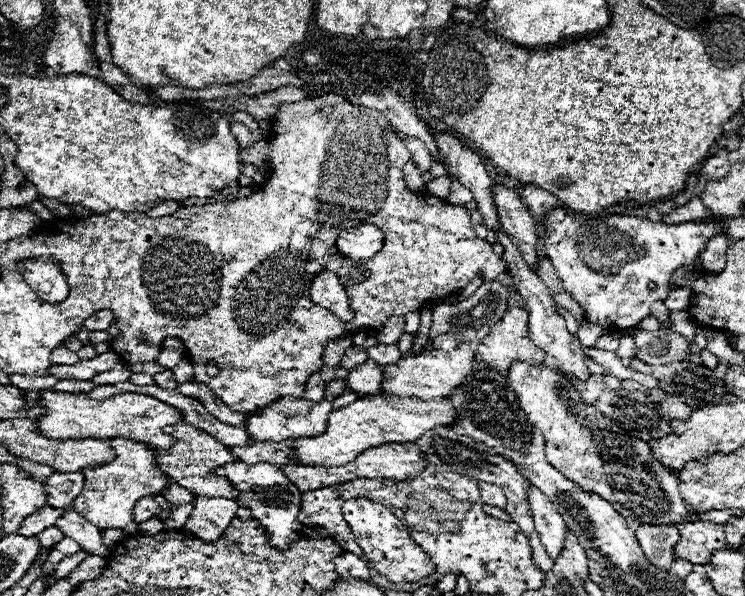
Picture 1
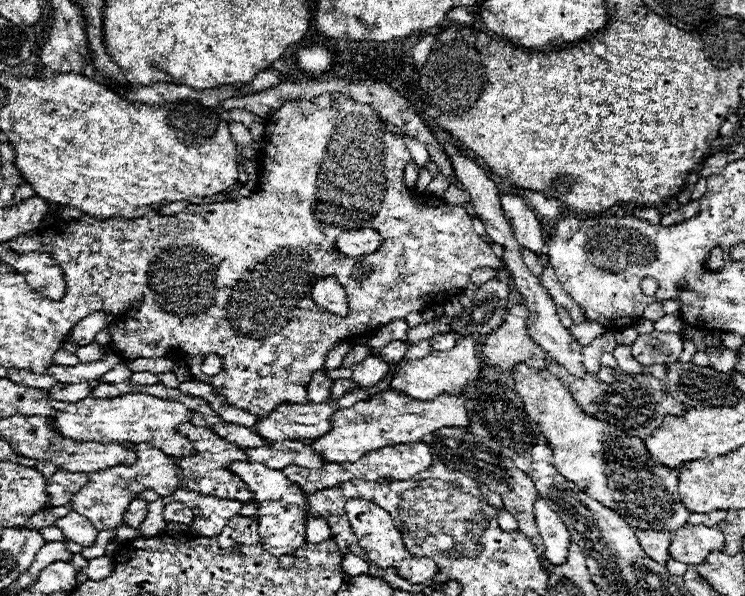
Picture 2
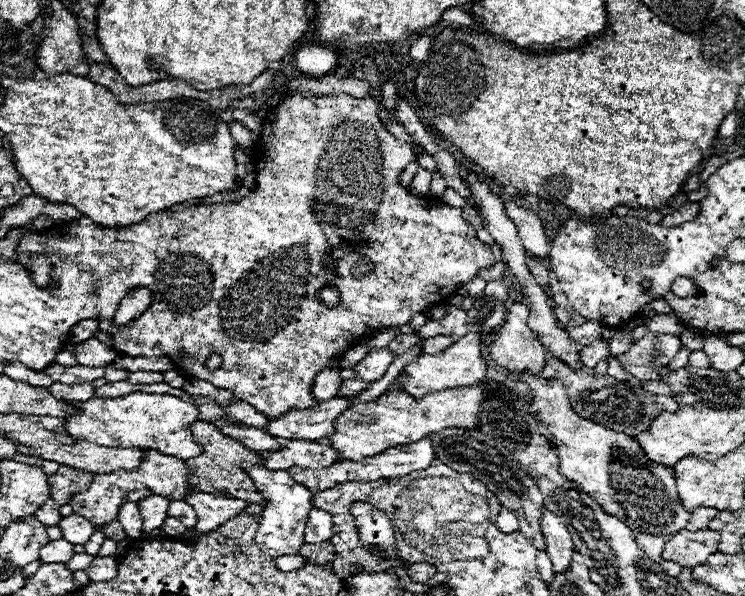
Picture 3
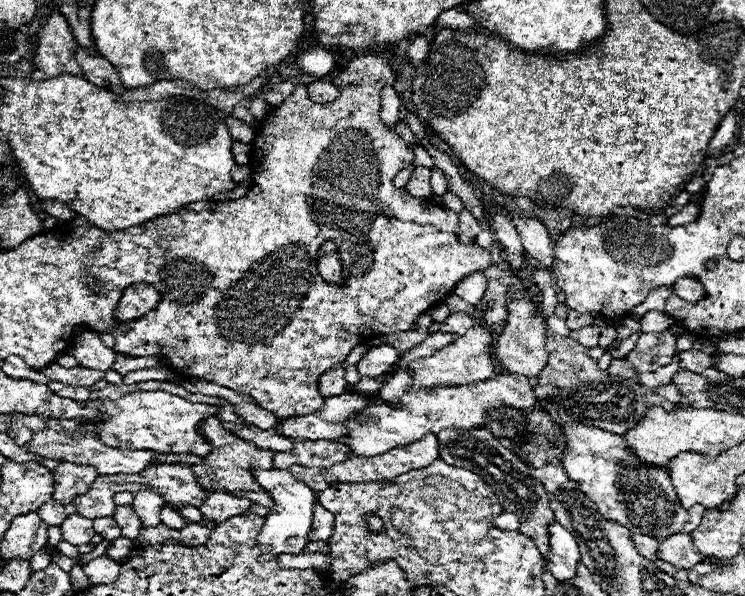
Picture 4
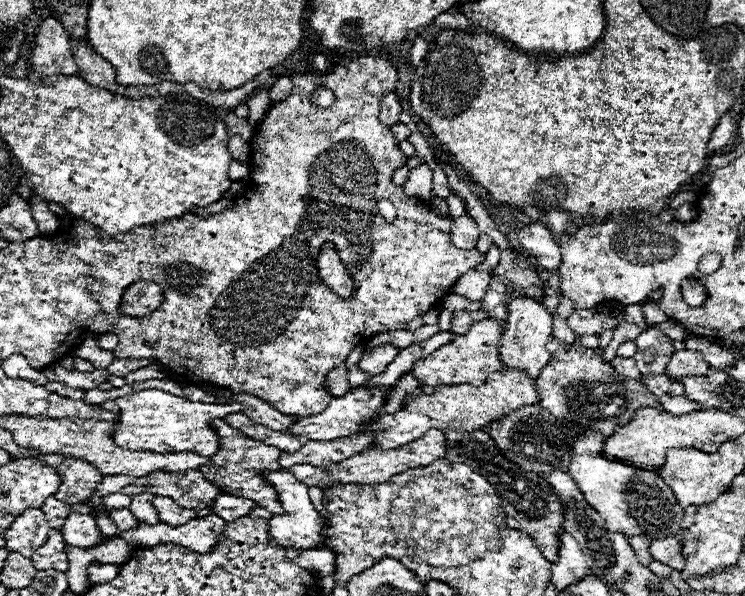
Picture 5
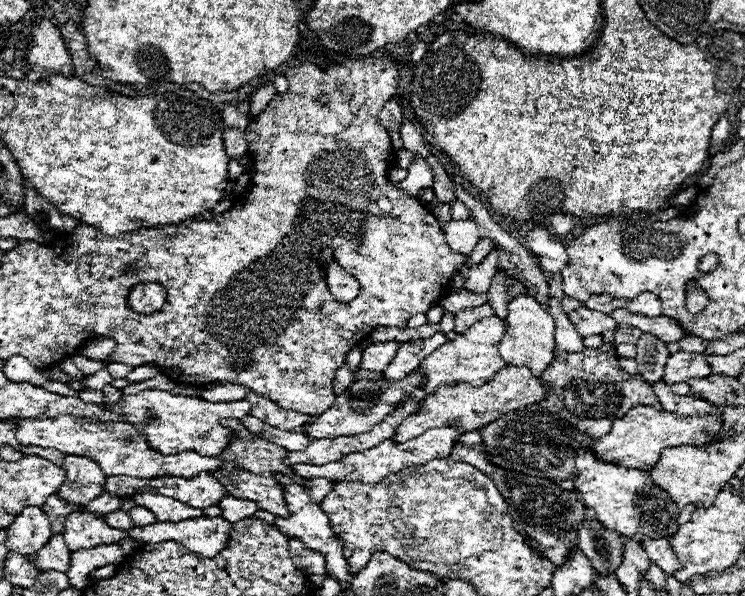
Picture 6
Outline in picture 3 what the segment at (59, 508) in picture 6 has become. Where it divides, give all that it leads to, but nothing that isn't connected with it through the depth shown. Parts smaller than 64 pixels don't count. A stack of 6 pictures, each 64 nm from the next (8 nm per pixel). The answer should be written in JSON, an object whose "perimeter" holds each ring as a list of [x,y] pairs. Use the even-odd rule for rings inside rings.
{"perimeter":[[[48,500],[48,504],[44,504],[44,508],[40,508],[40,512],[36,512],[36,520],[40,520],[42,524],[56,524],[62,516],[58,512],[58,504],[54,500]]]}

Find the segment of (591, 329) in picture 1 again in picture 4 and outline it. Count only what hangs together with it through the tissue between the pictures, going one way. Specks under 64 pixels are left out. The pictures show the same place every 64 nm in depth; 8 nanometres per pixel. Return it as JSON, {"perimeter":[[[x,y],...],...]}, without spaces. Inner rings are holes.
{"perimeter":[[[586,326],[586,328],[578,328],[578,330],[570,330],[570,338],[584,344],[584,348],[594,348],[598,344],[598,338],[600,338],[600,330],[598,326]]]}

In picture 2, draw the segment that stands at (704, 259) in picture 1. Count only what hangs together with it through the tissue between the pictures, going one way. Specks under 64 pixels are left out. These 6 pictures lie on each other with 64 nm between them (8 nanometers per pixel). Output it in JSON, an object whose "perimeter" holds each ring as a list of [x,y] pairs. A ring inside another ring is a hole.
{"perimeter":[[[714,246],[712,252],[708,254],[708,258],[706,258],[706,268],[712,270],[712,272],[716,272],[716,270],[722,268],[722,248],[720,248],[720,246]]]}

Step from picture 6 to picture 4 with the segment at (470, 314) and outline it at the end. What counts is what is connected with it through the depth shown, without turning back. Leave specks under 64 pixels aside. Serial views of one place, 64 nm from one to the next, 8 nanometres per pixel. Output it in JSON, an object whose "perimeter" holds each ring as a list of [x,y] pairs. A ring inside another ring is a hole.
{"perimeter":[[[452,312],[442,324],[440,324],[440,322],[430,324],[428,332],[450,332],[450,334],[464,336],[466,330],[470,330],[474,324],[478,324],[478,320],[472,318],[470,314],[464,314],[464,312]]]}

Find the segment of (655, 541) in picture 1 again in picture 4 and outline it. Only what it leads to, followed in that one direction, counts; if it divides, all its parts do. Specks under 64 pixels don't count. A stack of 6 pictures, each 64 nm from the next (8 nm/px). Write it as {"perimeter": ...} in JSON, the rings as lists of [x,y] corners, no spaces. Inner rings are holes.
{"perimeter":[[[636,534],[632,540],[634,540],[634,544],[636,544],[636,548],[638,548],[638,552],[642,556],[656,558],[656,550],[658,550],[658,540],[656,538],[644,536],[644,534]]]}

